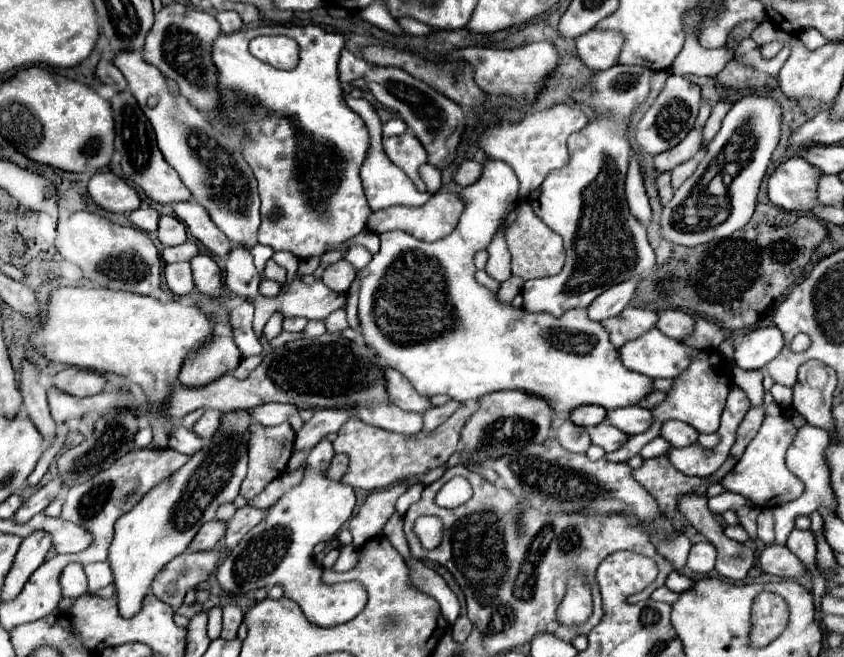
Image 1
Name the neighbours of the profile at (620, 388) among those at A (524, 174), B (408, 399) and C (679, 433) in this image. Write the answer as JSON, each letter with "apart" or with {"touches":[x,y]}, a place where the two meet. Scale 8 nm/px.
{"A":{"touches":[513,171]},"B":{"touches":[407,379]},"C":"apart"}

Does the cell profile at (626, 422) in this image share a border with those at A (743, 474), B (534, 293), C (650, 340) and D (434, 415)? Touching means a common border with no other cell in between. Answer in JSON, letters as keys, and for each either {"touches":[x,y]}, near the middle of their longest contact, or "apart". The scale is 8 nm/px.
{"A":"apart","B":"apart","C":"apart","D":"apart"}

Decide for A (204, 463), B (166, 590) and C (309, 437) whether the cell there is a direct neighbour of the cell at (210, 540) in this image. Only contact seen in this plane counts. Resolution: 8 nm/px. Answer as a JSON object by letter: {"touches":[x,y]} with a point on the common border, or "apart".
{"A":{"touches":[199,529]},"B":{"touches":[204,550]},"C":"apart"}

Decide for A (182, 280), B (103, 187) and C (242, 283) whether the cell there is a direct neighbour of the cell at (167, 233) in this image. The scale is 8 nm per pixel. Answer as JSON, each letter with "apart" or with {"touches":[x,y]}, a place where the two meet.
{"A":"apart","B":"apart","C":"apart"}

